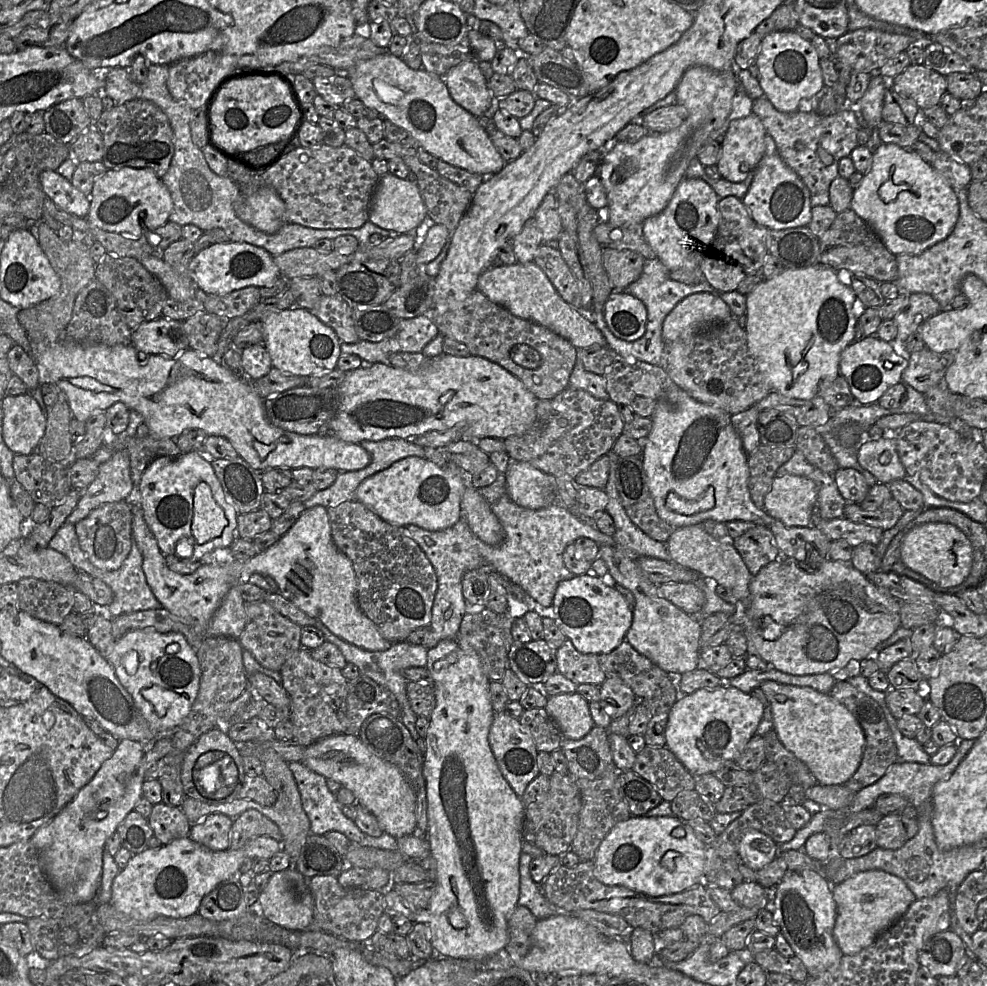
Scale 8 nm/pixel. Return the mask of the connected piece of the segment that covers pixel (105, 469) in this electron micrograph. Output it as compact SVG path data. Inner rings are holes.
M116 451L108 461L100 465L96 478L81 493L77 506L67 517L65 523L76 524L87 517L92 510L103 504L124 501L132 488L129 455L126 451Z

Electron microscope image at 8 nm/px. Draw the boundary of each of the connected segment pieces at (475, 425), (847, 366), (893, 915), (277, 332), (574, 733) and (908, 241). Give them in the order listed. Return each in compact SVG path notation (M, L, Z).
M444 352L428 359L424 368L417 372L384 363L360 366L344 372L344 378L337 389L339 404L324 432L344 442L358 444L365 440L380 441L391 438L412 440L429 431L442 431L455 426L463 427L463 441L477 442L482 438L505 440L510 436L522 435L535 424L539 399L517 377L500 365L480 356L461 357Z
M869 336L852 342L841 353L839 372L846 379L856 401L861 405L871 405L877 403L889 387L902 382L902 373L907 366L908 360L896 354L888 342Z
M882 870L856 873L833 886L833 897L837 905L833 934L844 955L855 955L871 946L917 900L901 878Z
M288 308L268 315L261 321L264 332L263 346L270 355L272 366L293 376L320 377L336 369L342 343L334 330L320 321L312 311Z
M577 692L549 696L545 709L564 738L582 739L595 726L589 702Z
M883 142L873 151L871 169L863 176L860 186L854 190L850 209L874 230L887 249L894 255L921 254L948 237L959 216L957 194L931 164L909 149L895 143Z

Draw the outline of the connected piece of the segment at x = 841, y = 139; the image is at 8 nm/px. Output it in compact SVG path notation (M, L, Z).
M762 96L753 100L752 112L761 119L767 134L773 138L780 157L797 173L809 189L812 207L829 205L829 188L831 182L839 176L839 161L843 157L849 157L852 150L859 145L857 132L861 126L856 117L856 114L861 112L859 101L849 105L847 110L841 110L829 116L822 116L813 111L784 113L777 110L766 96Z

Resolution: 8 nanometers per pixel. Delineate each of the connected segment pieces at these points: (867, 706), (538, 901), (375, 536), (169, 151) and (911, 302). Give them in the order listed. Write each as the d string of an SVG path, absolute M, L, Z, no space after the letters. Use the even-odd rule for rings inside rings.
M845 680L837 681L829 695L843 704L855 717L865 735L865 748L860 765L854 775L845 783L853 792L858 792L880 780L889 767L896 763L897 746L880 705L871 697L857 690Z
M529 853L520 855L520 896L518 904L527 907L538 920L554 917L564 913L571 913L549 902L536 883L530 872L530 863L533 857Z
M359 501L341 503L327 508L327 512L335 545L352 561L357 579L358 605L374 622L380 634L389 642L396 643L406 641L417 628L429 627L437 591L437 576L425 553L407 535L405 527L389 524Z
M143 99L130 100L110 110L104 110L99 119L93 122L103 139L104 152L101 162L108 170L123 167L150 168L161 179L167 173L175 152L174 133L167 115L157 105Z
M913 293L908 296L906 306L894 318L897 327L896 340L906 342L918 332L927 319L943 311L940 304L929 294Z

